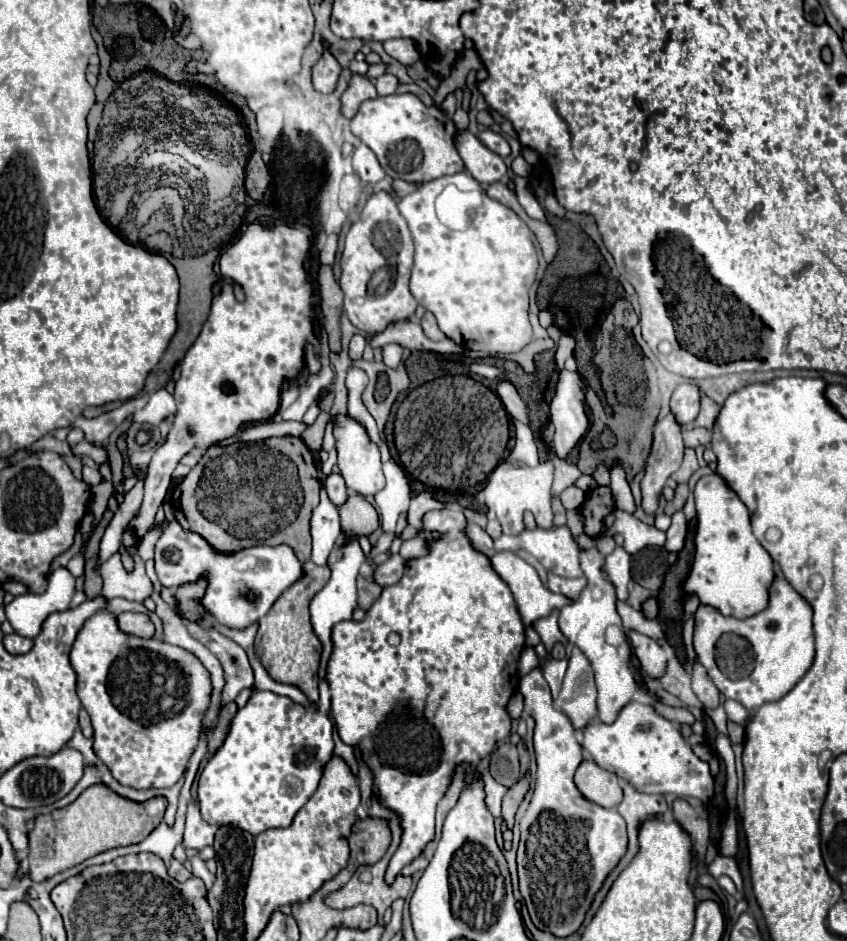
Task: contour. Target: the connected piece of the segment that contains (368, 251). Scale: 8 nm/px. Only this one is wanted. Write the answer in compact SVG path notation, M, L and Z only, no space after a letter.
M387 192L373 194L361 212L361 218L351 226L341 258L343 274L339 284L345 294L345 312L353 326L367 334L379 334L389 324L415 316L417 302L409 292L413 257L411 233L405 218L397 210L395 198Z

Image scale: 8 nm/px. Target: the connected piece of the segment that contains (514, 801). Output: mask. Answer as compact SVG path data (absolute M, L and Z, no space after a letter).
M519 780L515 786L511 786L503 798L503 820L507 822L507 826L513 826L513 816L523 800L523 796L527 794L529 790L529 782L527 780Z

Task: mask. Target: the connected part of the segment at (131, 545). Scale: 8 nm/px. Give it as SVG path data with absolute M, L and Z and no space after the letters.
M131 526L125 528L125 532L123 532L122 535L122 542L125 544L125 550L127 550L131 556L138 552L137 544L141 541L143 541L143 538L137 538L137 534L135 534L135 530L133 530Z

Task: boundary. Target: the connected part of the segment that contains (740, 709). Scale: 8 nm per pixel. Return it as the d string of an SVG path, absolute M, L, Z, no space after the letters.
M727 700L725 702L725 710L727 710L729 720L733 720L733 722L737 722L741 726L745 726L749 722L749 710L743 704L739 704L735 700Z

